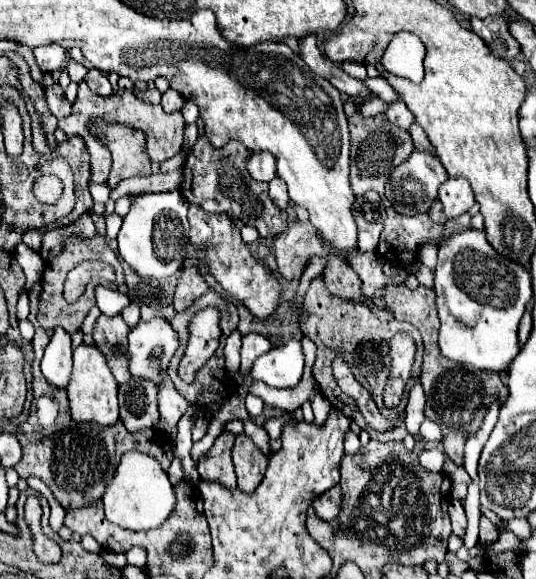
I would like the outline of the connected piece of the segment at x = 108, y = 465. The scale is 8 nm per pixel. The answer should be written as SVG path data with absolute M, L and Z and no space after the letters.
M40 280L28 288L28 298L30 298L30 314L28 320L34 324L36 334L32 340L34 348L34 360L32 360L32 390L34 390L34 406L30 408L30 418L28 418L28 432L26 434L16 434L22 444L22 460L16 464L16 472L20 478L36 476L40 478L56 496L56 500L68 508L82 508L92 504L94 500L102 498L106 486L110 484L116 466L122 458L124 452L128 450L138 450L144 452L160 462L164 470L170 468L170 462L174 454L170 452L170 440L164 432L160 430L142 430L142 432L128 432L122 422L116 422L114 426L100 428L92 424L92 428L82 426L72 422L70 418L70 408L68 408L68 396L64 390L48 388L44 384L44 376L40 372L40 360L42 352L48 344L48 334L44 328L38 326L36 322L36 310L38 310L38 294L42 292Z

